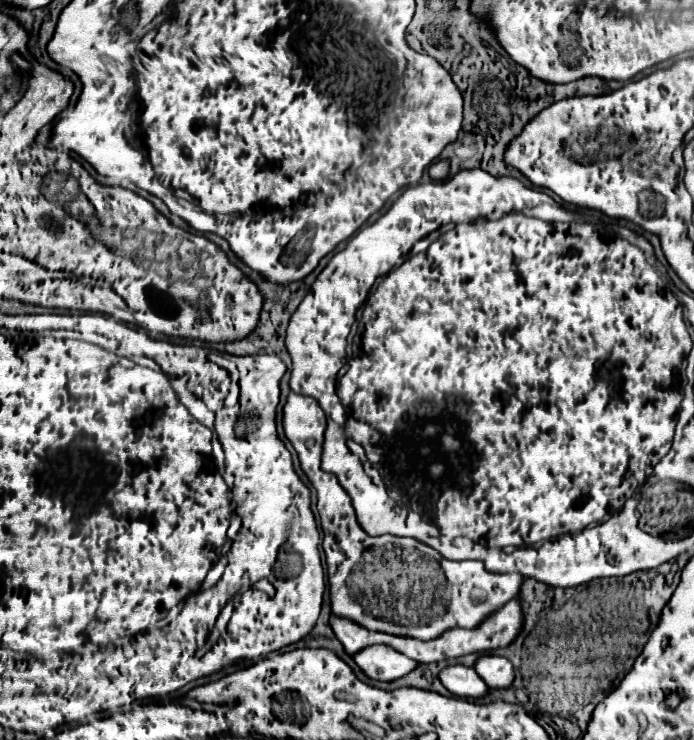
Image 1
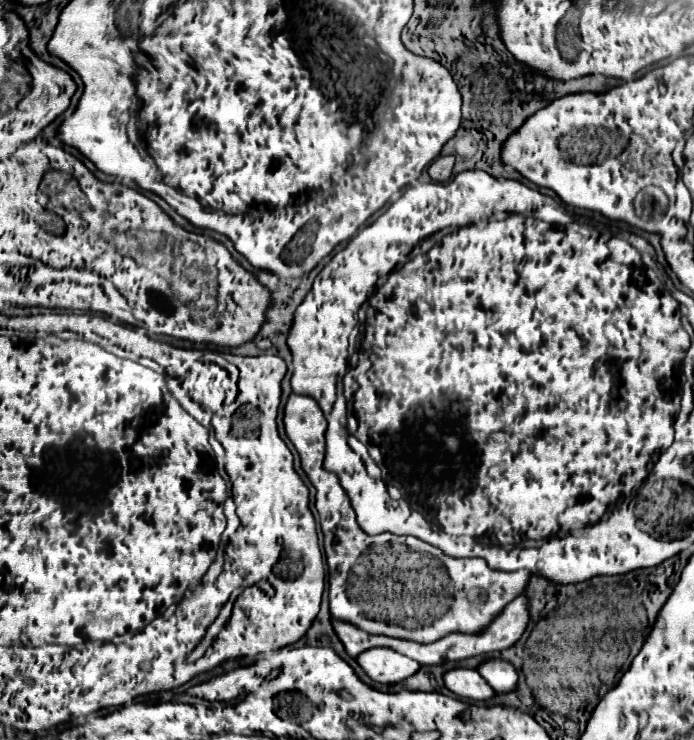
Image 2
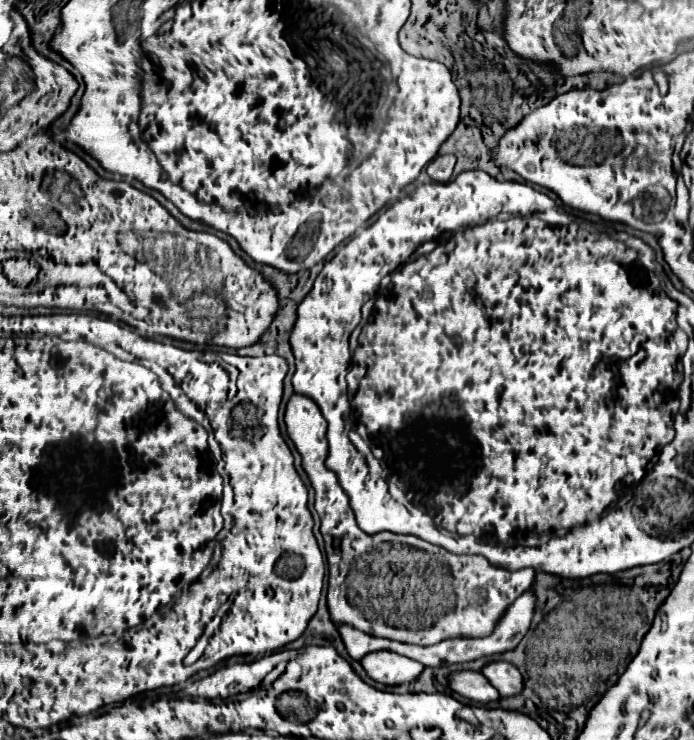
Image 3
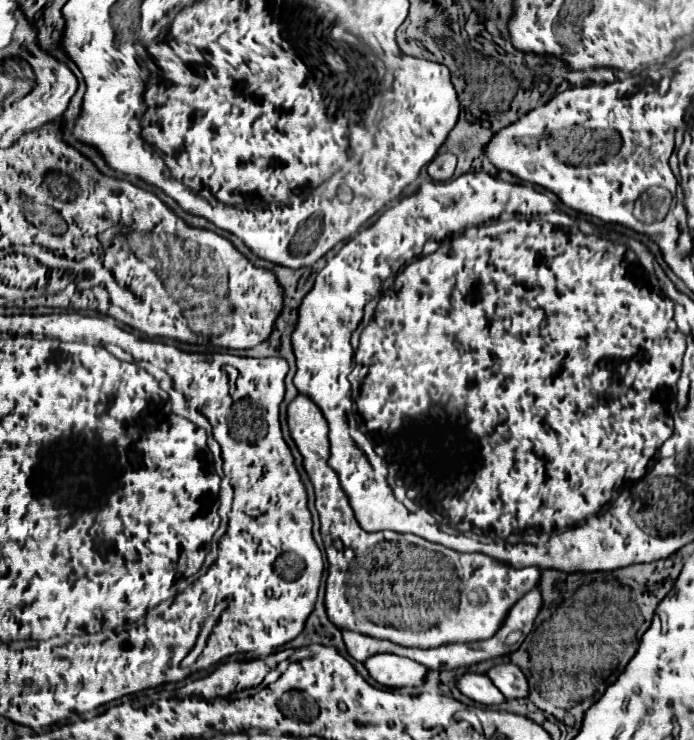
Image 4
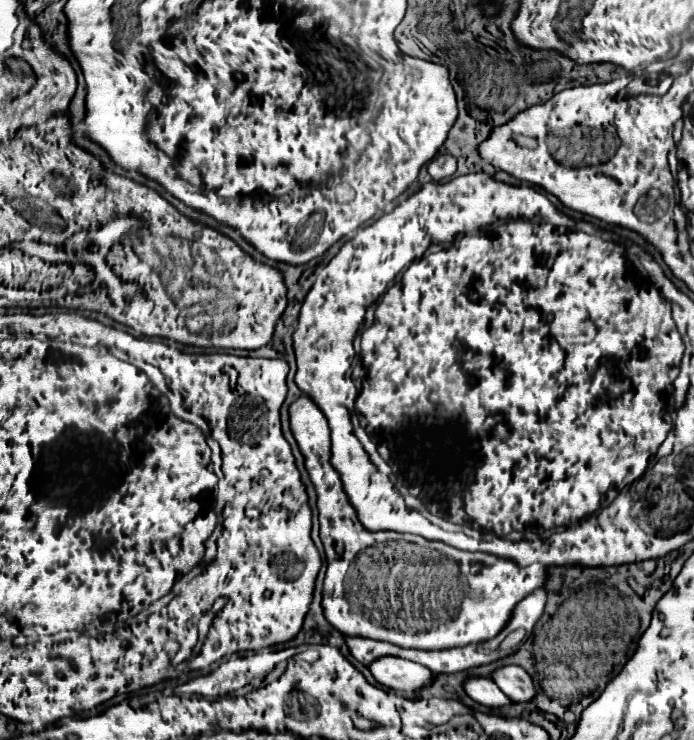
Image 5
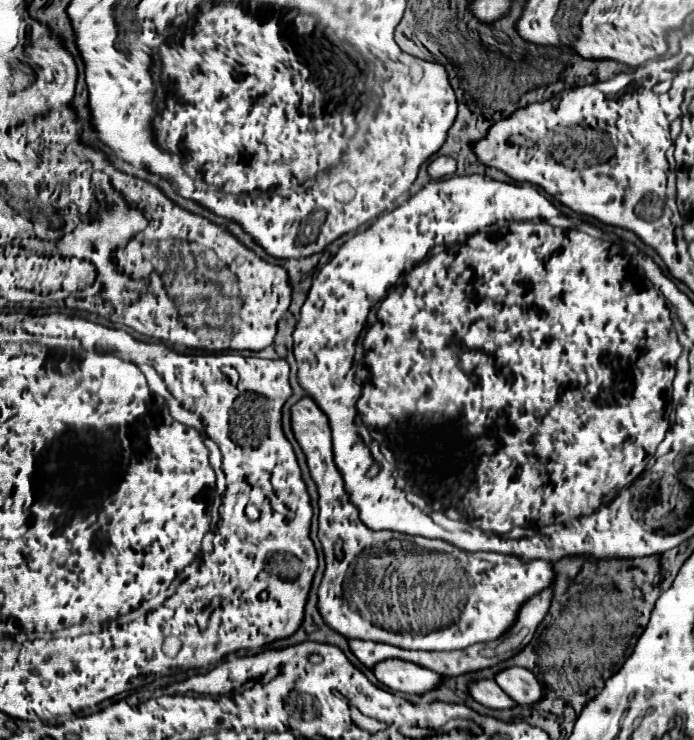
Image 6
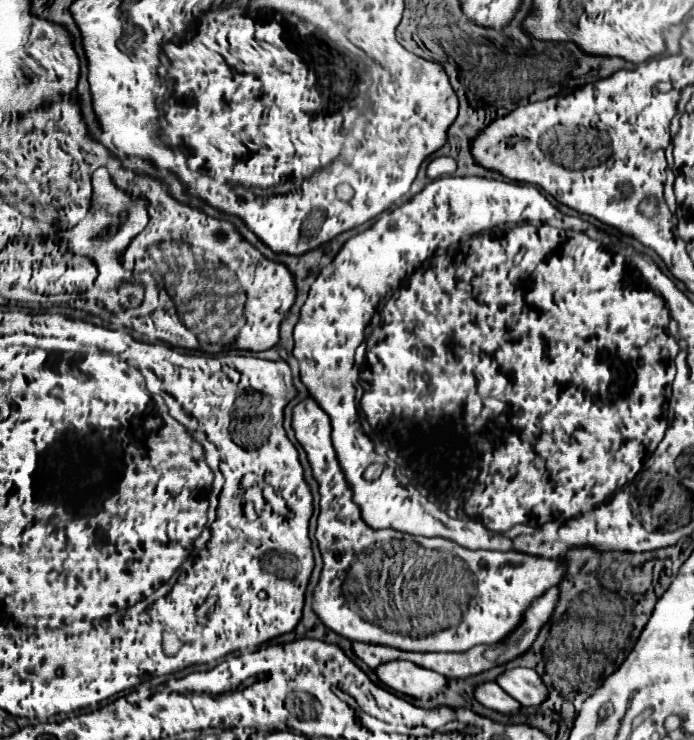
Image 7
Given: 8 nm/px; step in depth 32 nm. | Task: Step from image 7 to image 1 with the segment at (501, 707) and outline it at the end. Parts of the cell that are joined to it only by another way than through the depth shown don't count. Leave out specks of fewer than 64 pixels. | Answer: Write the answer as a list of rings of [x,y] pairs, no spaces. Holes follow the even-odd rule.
[[[452,664],[452,666],[442,668],[438,672],[438,678],[452,694],[462,696],[462,698],[480,698],[488,690],[484,680],[480,680],[476,672],[462,664]]]

